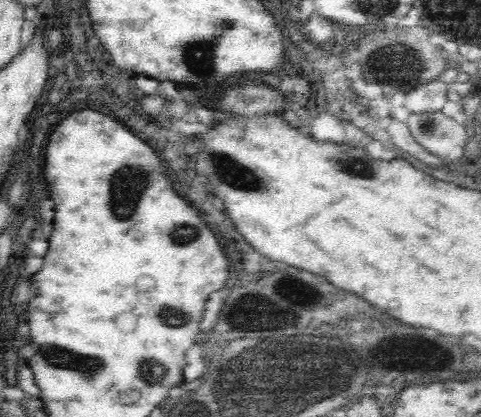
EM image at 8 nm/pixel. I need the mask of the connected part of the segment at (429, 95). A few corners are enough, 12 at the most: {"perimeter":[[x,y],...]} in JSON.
{"perimeter":[[439,79],[405,94],[411,115],[438,113],[447,101]]}

